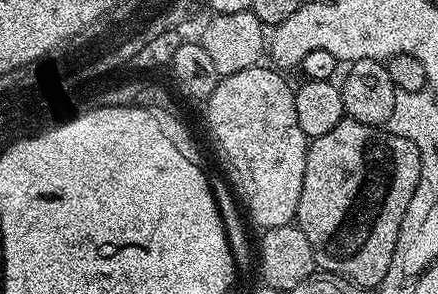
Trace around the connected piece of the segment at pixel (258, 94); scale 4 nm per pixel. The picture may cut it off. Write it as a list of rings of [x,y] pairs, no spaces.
[[[259,65],[257,67],[249,67],[248,69],[240,69],[240,73],[232,73],[219,78],[216,89],[212,93],[212,97],[205,100],[206,107],[206,123],[210,126],[210,135],[214,138],[214,143],[218,146],[218,151],[222,154],[222,163],[226,166],[228,182],[237,198],[240,200],[241,206],[244,208],[245,214],[248,216],[249,222],[258,226],[258,229],[267,227],[284,227],[295,222],[298,206],[300,205],[300,189],[304,185],[304,165],[306,164],[306,149],[308,140],[304,129],[300,129],[300,121],[296,121],[296,101],[294,100],[294,87],[285,79],[281,70],[275,69],[270,65]]]

